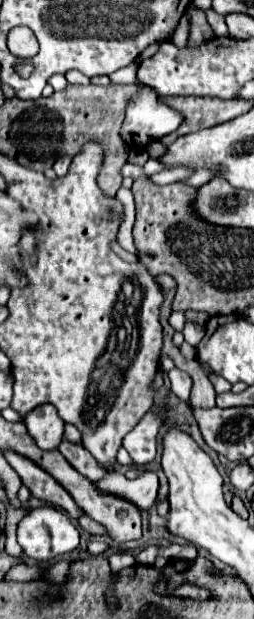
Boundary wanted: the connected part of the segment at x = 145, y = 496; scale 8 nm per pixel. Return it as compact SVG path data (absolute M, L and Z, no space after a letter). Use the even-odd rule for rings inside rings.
M145 472L133 480L125 478L123 474L107 474L101 478L101 482L95 482L95 486L101 492L109 492L127 502L133 502L139 510L149 510L157 500L159 480L155 472Z

